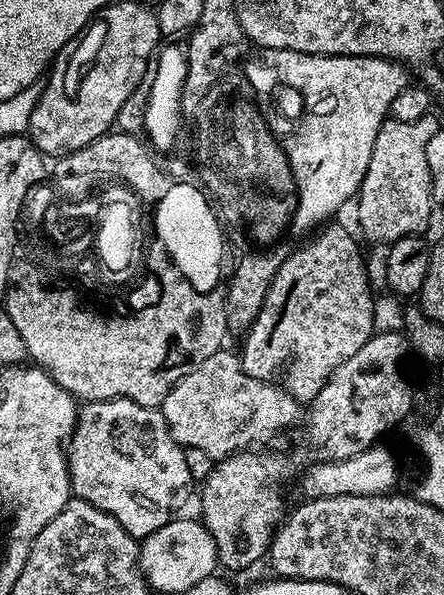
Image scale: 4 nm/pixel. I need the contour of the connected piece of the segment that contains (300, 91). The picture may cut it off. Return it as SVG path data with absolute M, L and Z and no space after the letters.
M271 49L261 50L259 54L257 59L249 58L243 64L242 73L252 85L255 98L259 100L260 112L268 126L281 136L288 135L282 139L282 146L296 183L294 227L312 233L327 224L335 216L332 214L359 192L360 181L366 177L368 155L374 149L376 131L382 129L386 116L391 112L392 99L398 97L403 87L409 86L410 79L401 64L386 59L321 57L301 51Z

